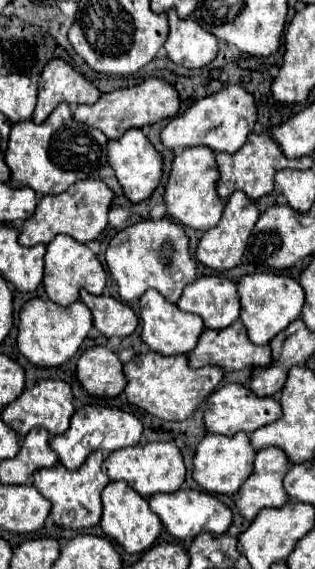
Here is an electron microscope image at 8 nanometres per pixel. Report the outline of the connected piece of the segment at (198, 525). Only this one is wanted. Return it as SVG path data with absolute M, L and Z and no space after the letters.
M179 489L175 493L155 493L149 497L149 505L151 505L151 511L161 519L165 529L177 539L189 539L205 531L213 535L223 535L233 521L233 513L225 503L197 489Z

